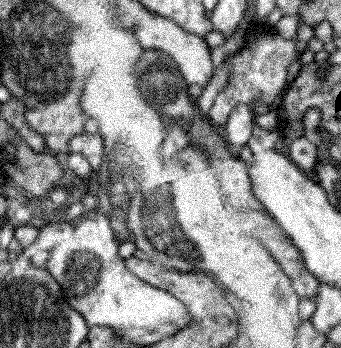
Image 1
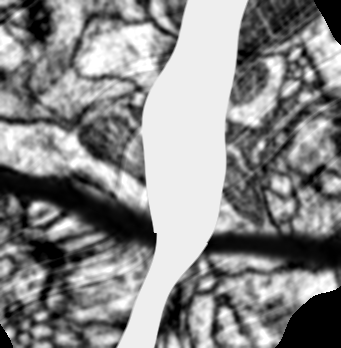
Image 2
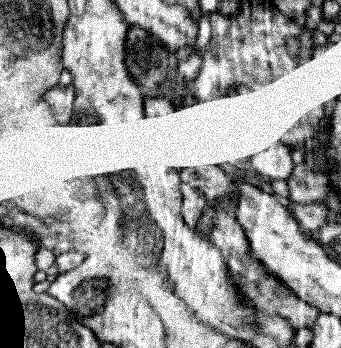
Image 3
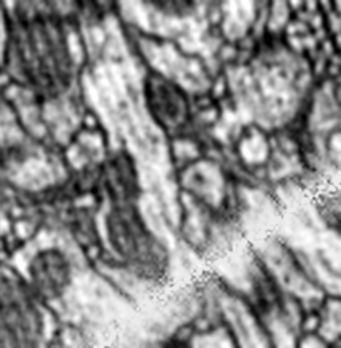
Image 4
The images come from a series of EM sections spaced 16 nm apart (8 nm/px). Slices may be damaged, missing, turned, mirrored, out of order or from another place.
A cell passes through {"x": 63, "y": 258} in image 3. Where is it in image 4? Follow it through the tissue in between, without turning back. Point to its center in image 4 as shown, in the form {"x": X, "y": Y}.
{"x": 23, "y": 229}

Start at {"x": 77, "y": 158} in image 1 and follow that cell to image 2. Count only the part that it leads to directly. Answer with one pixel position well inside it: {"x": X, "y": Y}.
{"x": 281, "y": 184}

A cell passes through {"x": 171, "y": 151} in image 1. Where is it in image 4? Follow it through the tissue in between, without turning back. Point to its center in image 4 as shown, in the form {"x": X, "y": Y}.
{"x": 185, "y": 151}

